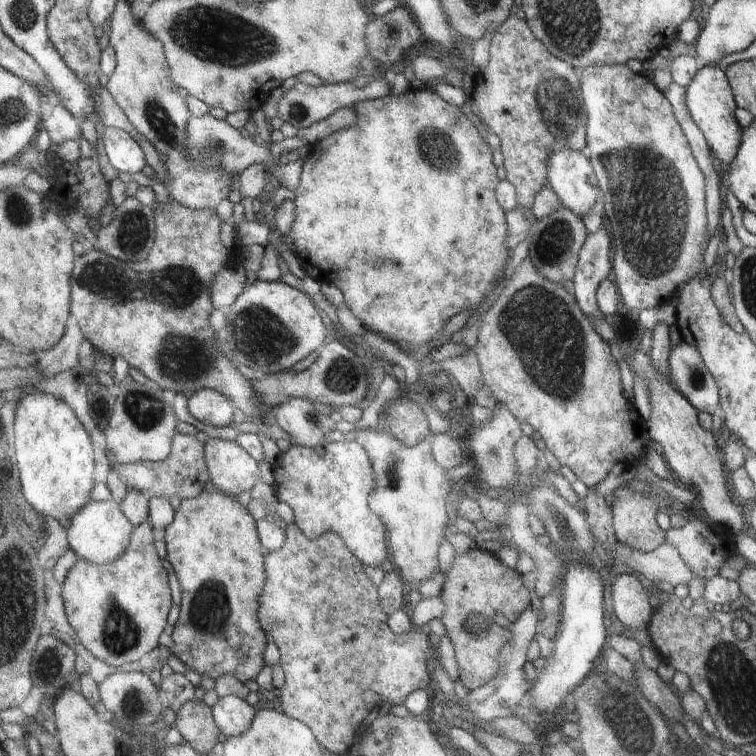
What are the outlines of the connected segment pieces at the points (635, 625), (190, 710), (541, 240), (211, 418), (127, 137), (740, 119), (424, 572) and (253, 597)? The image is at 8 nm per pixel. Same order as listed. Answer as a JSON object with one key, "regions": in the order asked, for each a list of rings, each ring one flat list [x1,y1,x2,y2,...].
{"regions":[[[619,574,610,590,610,610,616,614,621,628,643,630,652,618,647,589,636,575]],[[196,700,184,706,177,714,174,724,184,736,184,740,203,755,210,755,214,744,223,738,213,714,213,708,204,701]],[[559,204,559,208,552,214,533,224,533,231,530,234,528,259,536,270,550,282,571,287,577,267,578,255,586,237,587,232,582,219,562,206,562,204]],[[202,389,190,394,188,399,191,414,204,424,218,427,232,424,236,405,226,395,214,389]],[[108,128,106,150,119,172,142,172,149,165,143,146,127,130]],[[702,67,692,82,685,88,687,107,692,120,701,128,710,150,717,160,732,164,740,151,743,128,749,127,755,119,750,112,737,106,737,99,732,93,732,84,718,68]],[[360,430,356,442,365,448,375,472,377,488,369,496,369,507,380,515,389,529,392,564,403,582,419,588,440,570,438,548,446,532,446,494,450,490,449,474,437,462,430,439,409,447,396,440,390,432,372,434]],[[214,488,213,492,205,490,204,494,198,498,182,500,182,504,177,510,176,520,166,530,168,548,166,558,170,559,170,562,175,566,175,572,182,586,182,596,184,596,184,602,181,603,181,617,173,636,176,643,175,652,184,661,189,670,198,671,200,674,208,674,214,680,222,675,232,675,240,682,246,684,250,680,256,680,256,676,265,666,264,650,266,648,266,634,260,628,256,614,258,614,258,596,260,596,260,592,264,588,264,580,268,576,264,576,265,558,262,558,262,552,260,552,261,542,258,542,259,534,256,534,256,525,254,524,254,517,247,511,245,506,238,502,236,497,224,495]]]}

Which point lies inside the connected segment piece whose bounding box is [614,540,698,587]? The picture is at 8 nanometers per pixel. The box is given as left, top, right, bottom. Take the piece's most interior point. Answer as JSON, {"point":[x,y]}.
{"point":[662,564]}

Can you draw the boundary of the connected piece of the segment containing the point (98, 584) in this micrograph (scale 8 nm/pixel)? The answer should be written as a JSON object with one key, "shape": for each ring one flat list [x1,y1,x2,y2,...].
{"shape":[[147,522,137,526,128,552,124,558,111,565,99,565,80,556,77,558,76,564,70,569,64,582,62,596,69,622,82,644,93,652,94,656,114,666,138,662,148,652,156,650,160,646,160,638,167,629,174,605,168,578,169,570,166,570,163,558,158,554,154,526]]}

